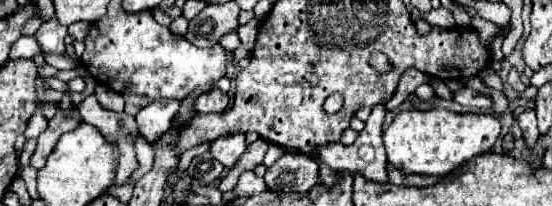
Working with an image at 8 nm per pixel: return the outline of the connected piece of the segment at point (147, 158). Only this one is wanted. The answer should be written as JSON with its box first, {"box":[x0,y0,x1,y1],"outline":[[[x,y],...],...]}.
{"box":[136,137,152,175],"outline":[[[138,137],[136,153],[138,153],[138,159],[140,159],[140,175],[144,175],[152,169],[152,147]]]}

